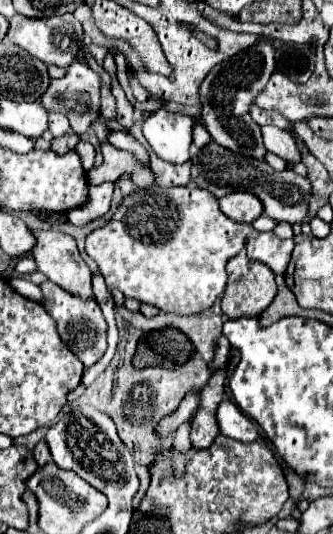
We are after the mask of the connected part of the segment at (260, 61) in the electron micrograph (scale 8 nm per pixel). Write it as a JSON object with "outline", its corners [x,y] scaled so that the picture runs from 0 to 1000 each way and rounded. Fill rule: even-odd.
{"outline":[[[781,71],[769,86],[709,101],[685,116],[649,124],[607,154],[607,232],[631,247],[637,262],[709,288],[793,300],[799,277],[787,266],[781,236],[751,221],[745,202],[763,191],[769,176],[793,169],[811,150],[811,139],[829,127],[823,90],[805,71]]]}

